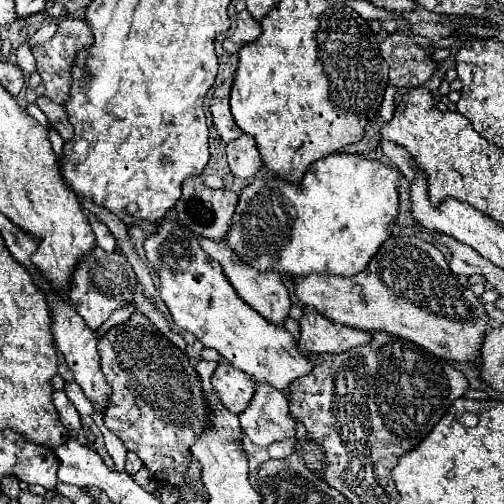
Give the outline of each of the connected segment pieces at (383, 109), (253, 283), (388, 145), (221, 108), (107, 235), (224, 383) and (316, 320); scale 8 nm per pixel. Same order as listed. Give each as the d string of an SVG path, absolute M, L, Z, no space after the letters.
M386 92L386 94L384 94L384 100L382 100L382 106L380 106L380 110L378 110L378 116L380 116L384 122L388 122L388 120L392 118L392 114L394 114L394 96L390 96L390 92Z
M198 236L198 240L200 240L200 246L204 248L204 252L208 252L210 258L214 258L214 260L218 260L218 262L222 264L224 274L228 276L230 284L236 288L236 292L240 294L240 298L242 298L246 304L250 304L260 316L264 316L264 318L270 320L272 324L284 326L292 302L290 302L288 290L286 290L282 278L280 278L276 272L252 272L252 268L244 266L244 264L232 254L232 250L226 248L224 242L208 240L208 238L202 238L202 236Z
M382 138L380 140L380 146L384 154L404 172L406 180L412 180L412 174L414 174L414 172L412 172L412 164L410 164L410 154L408 154L402 146L398 146L398 144Z
M232 78L224 80L212 94L212 100L210 100L210 112L212 112L212 120L214 120L214 126L220 134L220 138L228 144L236 138L240 138L244 132L238 128L238 124L234 122L234 116L230 112L230 88L232 88Z
M88 214L88 220L92 224L92 230L94 230L94 236L96 236L96 242L102 250L106 252L112 252L116 248L116 240L112 236L112 232L106 228L106 224L102 224L94 214Z
M220 362L210 380L226 410L234 414L244 412L254 394L254 380L246 372L240 372L234 366Z
M306 310L300 318L298 350L302 354L340 354L356 346L364 346L370 340L370 332L334 324L332 320L312 310Z

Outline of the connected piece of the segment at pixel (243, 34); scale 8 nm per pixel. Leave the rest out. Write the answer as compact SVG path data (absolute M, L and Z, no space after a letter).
M248 12L238 14L238 16L236 16L236 22L238 22L238 24L236 24L236 30L232 32L232 36L226 38L226 40L222 40L222 48L224 48L226 52L230 52L230 54L238 52L240 46L244 46L246 42L256 40L256 38L262 34L260 24L258 24Z

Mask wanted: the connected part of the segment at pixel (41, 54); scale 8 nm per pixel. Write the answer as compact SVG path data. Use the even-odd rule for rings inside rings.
M70 18L70 20L58 22L58 30L56 30L56 34L52 36L52 40L48 40L48 42L38 44L38 46L32 48L32 52L34 52L34 56L36 56L38 74L42 76L42 82L46 84L46 96L48 96L52 102L62 104L64 100L68 100L72 60L76 58L76 52L78 52L82 46L88 46L88 44L92 44L92 32L88 32L88 26L84 24L84 20Z

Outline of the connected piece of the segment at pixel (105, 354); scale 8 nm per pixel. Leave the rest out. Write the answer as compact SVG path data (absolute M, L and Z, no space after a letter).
M134 312L130 320L108 330L98 342L98 354L104 378L112 388L104 408L104 426L110 428L130 452L140 456L154 480L164 480L170 486L188 490L186 474L190 466L190 446L200 438L200 434L204 434L204 428L210 426L208 420L212 420L212 410L202 390L202 380L188 354L162 336L156 326L140 312Z

